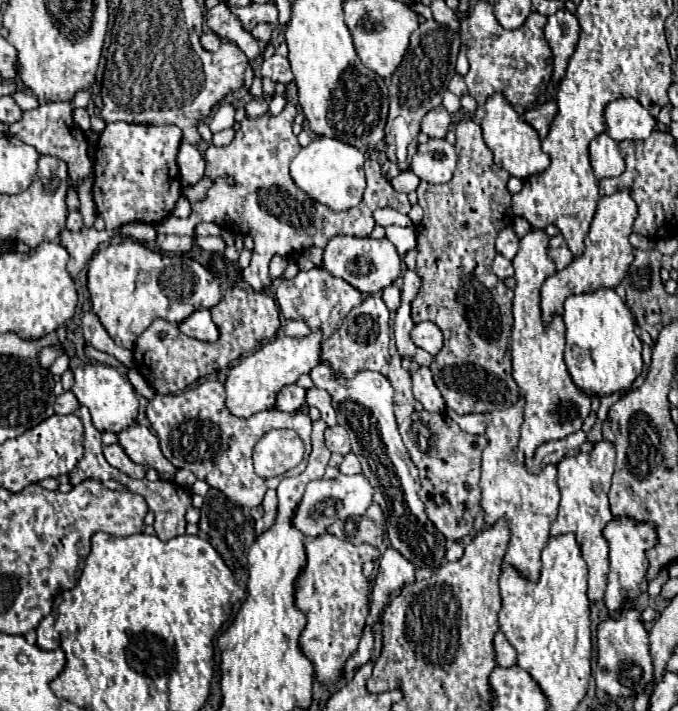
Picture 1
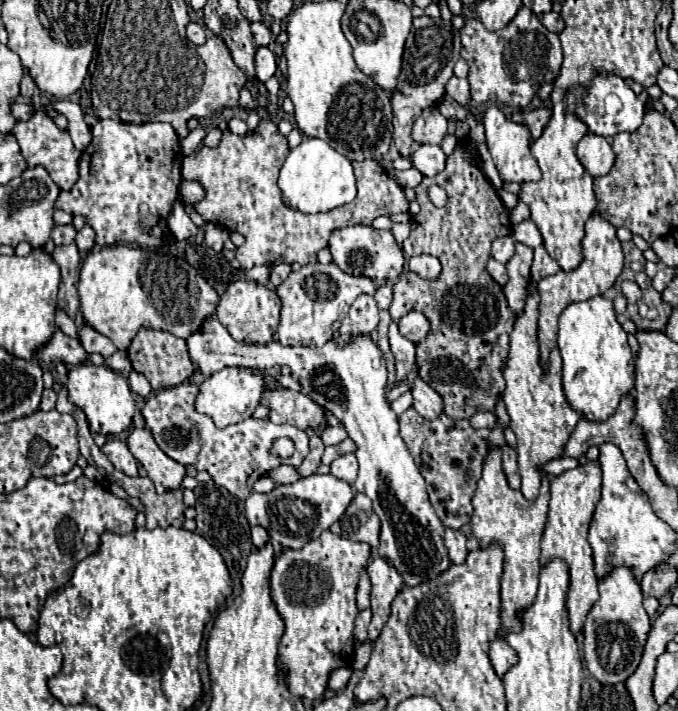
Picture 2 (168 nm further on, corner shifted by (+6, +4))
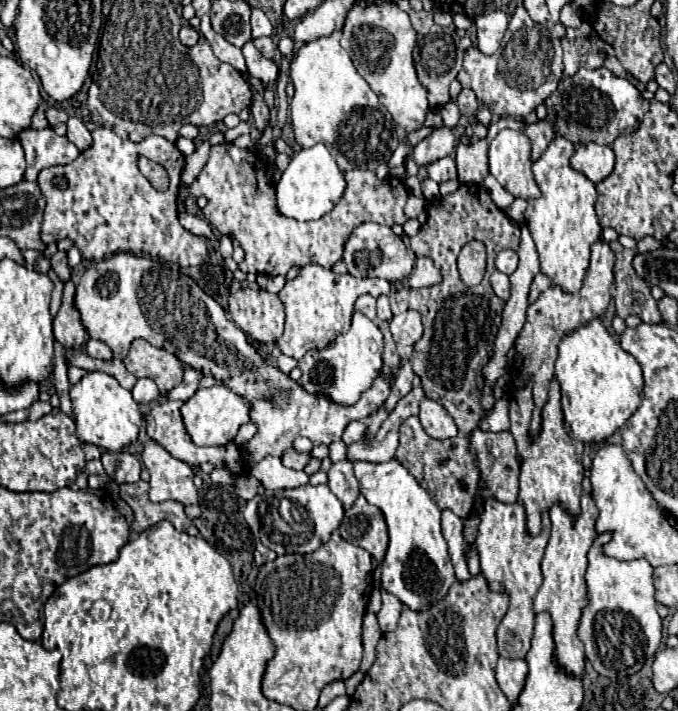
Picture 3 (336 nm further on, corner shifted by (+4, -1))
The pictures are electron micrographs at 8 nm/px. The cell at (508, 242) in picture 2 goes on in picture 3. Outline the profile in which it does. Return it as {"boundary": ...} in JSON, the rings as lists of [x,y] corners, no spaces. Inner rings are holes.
{"boundary":[[[500,250],[496,256],[496,268],[504,274],[512,274],[518,266],[518,254],[514,250]]]}

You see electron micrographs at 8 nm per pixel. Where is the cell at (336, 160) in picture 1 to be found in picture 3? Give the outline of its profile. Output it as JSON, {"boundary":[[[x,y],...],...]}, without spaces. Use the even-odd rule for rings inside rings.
{"boundary":[[[316,144],[312,148],[300,148],[276,184],[278,210],[284,216],[294,218],[298,222],[318,220],[324,214],[332,212],[332,208],[340,202],[344,192],[346,192],[344,172],[338,168],[336,160],[332,158],[332,154],[324,144]]]}

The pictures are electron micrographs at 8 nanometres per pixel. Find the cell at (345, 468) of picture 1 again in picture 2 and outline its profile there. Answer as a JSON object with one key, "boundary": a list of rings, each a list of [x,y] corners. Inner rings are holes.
{"boundary":[[[346,453],[346,455],[340,455],[338,459],[332,461],[332,475],[346,481],[346,483],[354,483],[356,479],[356,473],[358,473],[358,461],[352,453]]]}

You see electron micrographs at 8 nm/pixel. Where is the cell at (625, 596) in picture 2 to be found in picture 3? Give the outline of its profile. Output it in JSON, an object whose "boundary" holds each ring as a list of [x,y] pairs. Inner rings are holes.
{"boundary":[[[602,534],[594,540],[588,552],[588,606],[582,610],[578,636],[586,646],[586,658],[592,668],[610,680],[636,674],[648,658],[660,646],[662,620],[656,612],[652,566],[646,560],[620,562],[600,552],[600,546],[610,540],[610,534]]]}

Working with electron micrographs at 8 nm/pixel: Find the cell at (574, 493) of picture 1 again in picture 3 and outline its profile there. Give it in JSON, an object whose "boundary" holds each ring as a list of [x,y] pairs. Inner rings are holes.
{"boundary":[[[582,494],[580,500],[580,514],[570,514],[562,504],[554,504],[550,508],[552,532],[550,540],[542,558],[542,576],[544,582],[534,598],[534,612],[548,610],[554,624],[554,656],[562,668],[572,674],[584,672],[584,644],[578,638],[578,624],[584,606],[588,606],[588,586],[586,586],[586,554],[596,538],[594,522],[598,516],[598,506],[590,494]]]}

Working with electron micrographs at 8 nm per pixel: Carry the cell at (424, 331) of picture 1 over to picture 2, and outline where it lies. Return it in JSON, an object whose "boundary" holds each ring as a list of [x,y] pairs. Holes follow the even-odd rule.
{"boundary":[[[410,311],[408,315],[404,315],[404,317],[398,319],[398,331],[400,331],[400,335],[404,335],[406,339],[410,339],[412,343],[418,343],[418,341],[422,341],[422,339],[428,335],[430,323],[428,323],[428,319],[426,319],[424,315],[420,315],[418,311]]]}

